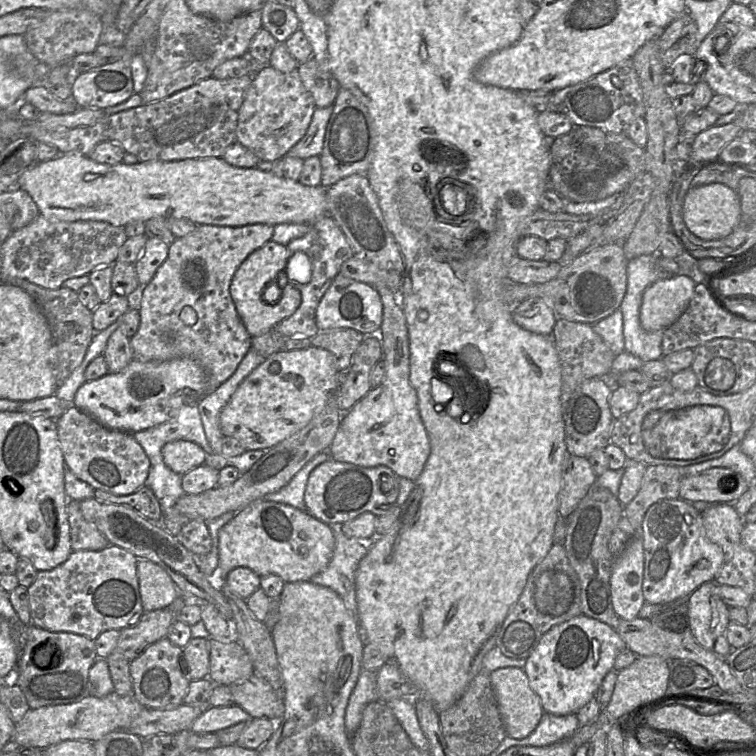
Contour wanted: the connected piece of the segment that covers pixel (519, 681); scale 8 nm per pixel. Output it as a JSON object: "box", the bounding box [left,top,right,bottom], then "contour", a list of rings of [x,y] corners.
{"box":[489,668,544,740],"contour":[[[499,668],[489,673],[489,677],[507,735],[518,740],[528,737],[544,711],[524,670]]]}

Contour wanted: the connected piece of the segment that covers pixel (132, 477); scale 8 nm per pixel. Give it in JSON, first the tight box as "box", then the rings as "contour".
{"box":[56,406,150,496],"contour":[[[69,406],[56,419],[58,439],[66,468],[95,490],[124,496],[146,485],[150,460],[132,432],[110,429],[88,413]]]}

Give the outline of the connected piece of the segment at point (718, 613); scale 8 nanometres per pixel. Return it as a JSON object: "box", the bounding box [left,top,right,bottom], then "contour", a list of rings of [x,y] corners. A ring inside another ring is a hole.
{"box":[687,581,736,659],"contour":[[[714,581],[704,583],[687,597],[689,621],[692,633],[698,643],[726,659],[736,648],[732,648],[727,639],[728,625],[731,621],[729,607],[716,595],[716,586]]]}

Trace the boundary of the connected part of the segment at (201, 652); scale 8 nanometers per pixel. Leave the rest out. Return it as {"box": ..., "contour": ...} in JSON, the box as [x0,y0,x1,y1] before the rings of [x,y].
{"box":[181,638,210,681],"contour":[[[192,638],[182,650],[181,668],[190,681],[201,680],[210,674],[209,639]]]}

